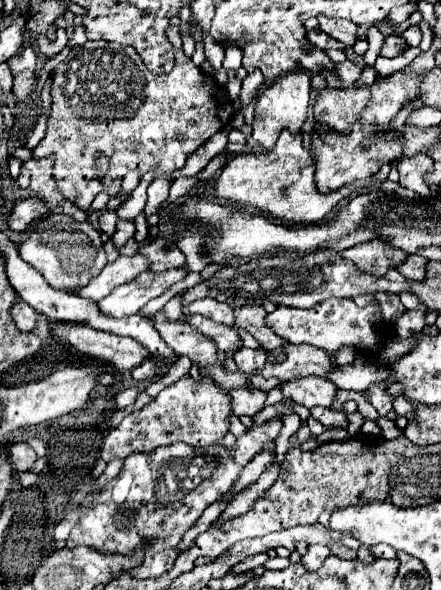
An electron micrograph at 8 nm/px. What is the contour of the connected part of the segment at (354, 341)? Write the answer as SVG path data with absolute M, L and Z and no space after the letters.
M326 299L310 309L296 309L296 307L286 307L278 305L276 311L266 315L268 327L274 327L278 335L286 337L288 343L308 343L312 347L324 349L328 353L338 351L340 347L354 347L362 351L374 351L378 353L382 347L382 339L376 337L374 331L374 321L380 323L380 305L368 305L364 309L356 307L352 299Z

